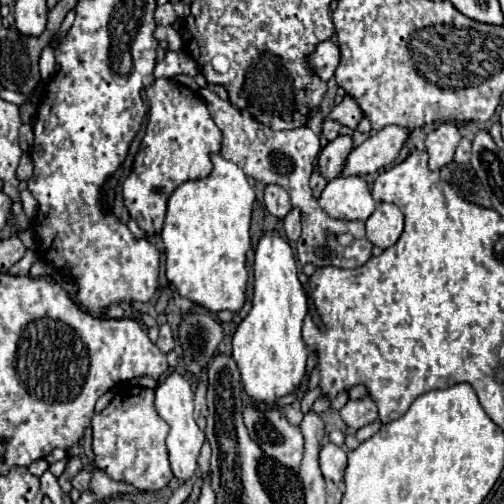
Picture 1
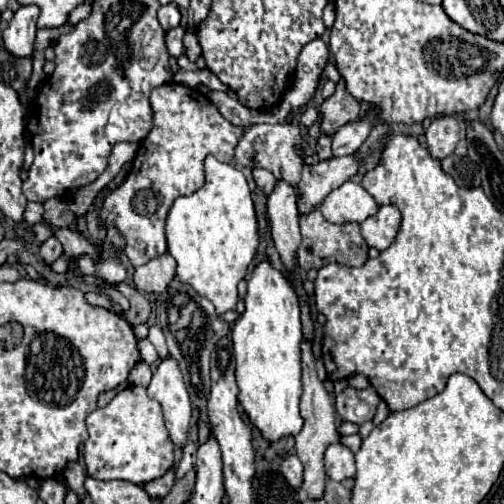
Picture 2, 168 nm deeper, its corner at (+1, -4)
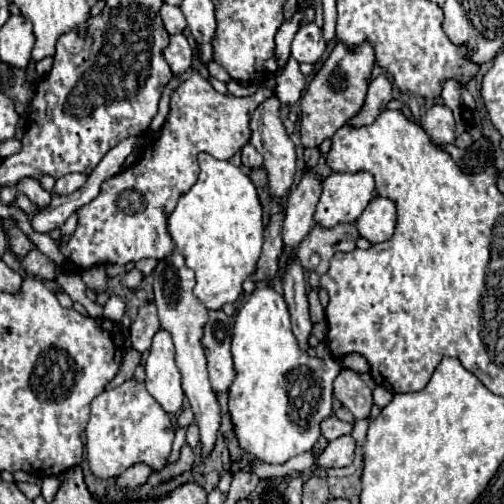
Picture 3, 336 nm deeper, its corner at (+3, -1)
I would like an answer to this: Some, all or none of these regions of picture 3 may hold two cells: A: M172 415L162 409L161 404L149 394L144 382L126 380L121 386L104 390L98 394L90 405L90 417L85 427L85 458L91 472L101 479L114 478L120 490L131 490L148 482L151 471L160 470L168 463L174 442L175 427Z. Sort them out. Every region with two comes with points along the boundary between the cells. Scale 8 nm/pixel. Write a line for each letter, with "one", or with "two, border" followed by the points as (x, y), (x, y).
A: two, border (152, 470), (147, 464), (139, 461), (130, 465), (117, 477)

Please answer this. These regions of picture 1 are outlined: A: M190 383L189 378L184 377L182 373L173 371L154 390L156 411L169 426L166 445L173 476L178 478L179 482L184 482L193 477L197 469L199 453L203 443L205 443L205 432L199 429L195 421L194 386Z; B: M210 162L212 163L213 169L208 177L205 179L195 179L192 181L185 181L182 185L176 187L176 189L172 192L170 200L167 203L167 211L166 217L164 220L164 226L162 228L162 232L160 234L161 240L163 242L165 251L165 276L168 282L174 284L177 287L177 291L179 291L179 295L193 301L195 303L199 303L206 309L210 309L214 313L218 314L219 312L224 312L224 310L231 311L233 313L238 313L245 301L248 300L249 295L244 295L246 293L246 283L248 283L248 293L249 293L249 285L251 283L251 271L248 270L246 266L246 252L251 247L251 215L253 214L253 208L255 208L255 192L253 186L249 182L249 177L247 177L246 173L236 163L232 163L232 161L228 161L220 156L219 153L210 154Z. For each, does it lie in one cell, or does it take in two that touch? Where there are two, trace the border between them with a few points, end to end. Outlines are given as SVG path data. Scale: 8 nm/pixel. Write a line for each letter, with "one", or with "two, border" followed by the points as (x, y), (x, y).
A: one
B: one

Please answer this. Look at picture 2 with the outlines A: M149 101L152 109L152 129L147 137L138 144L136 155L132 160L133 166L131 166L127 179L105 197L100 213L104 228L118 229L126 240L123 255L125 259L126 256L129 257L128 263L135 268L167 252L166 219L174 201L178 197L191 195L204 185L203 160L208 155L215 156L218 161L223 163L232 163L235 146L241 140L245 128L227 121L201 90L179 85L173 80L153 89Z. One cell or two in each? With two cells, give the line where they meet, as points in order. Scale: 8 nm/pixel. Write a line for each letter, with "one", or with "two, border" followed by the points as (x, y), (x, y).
A: one

